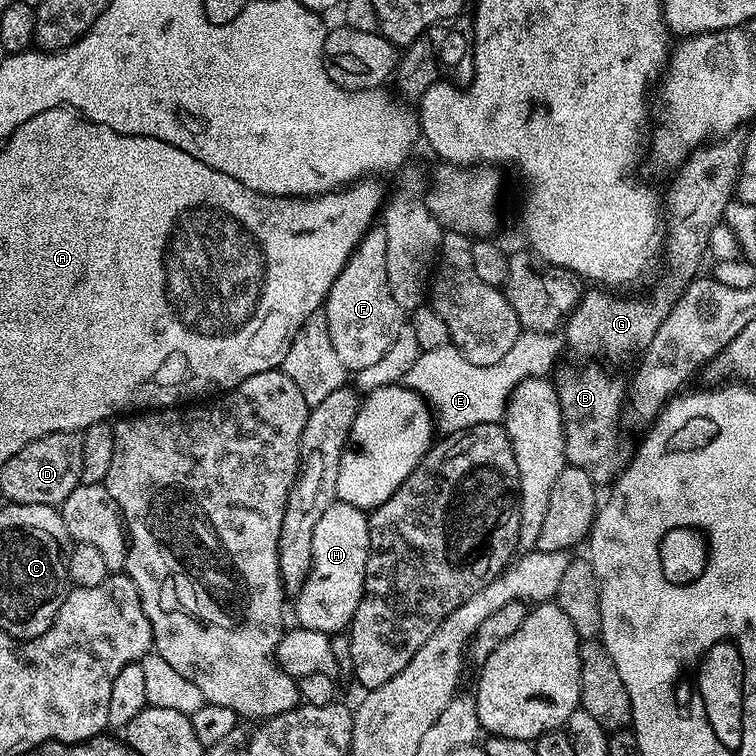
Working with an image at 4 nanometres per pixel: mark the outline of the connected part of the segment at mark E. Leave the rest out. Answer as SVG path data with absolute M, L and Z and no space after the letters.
M524 330L501 360L490 366L478 366L467 360L450 342L446 346L438 346L438 350L421 352L414 366L406 370L402 383L428 401L439 431L441 428L448 432L444 434L465 432L479 424L501 423L514 386L531 376L547 377L560 351L563 353L565 348L563 335Z

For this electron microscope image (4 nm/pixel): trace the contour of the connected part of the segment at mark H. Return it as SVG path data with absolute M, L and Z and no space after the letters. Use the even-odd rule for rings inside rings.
M337 500L318 518L312 543L312 569L307 582L295 597L296 621L301 628L325 634L343 633L351 625L364 593L366 562L370 550L369 513L358 506Z

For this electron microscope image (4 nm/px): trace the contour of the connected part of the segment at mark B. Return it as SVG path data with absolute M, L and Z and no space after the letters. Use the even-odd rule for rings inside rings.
M584 366L581 372L568 372L556 384L556 393L560 399L560 409L564 419L564 437L566 438L566 458L568 464L578 470L586 470L597 486L615 481L626 464L624 444L620 441L620 422L626 407L626 388L612 376L607 376L600 366Z

